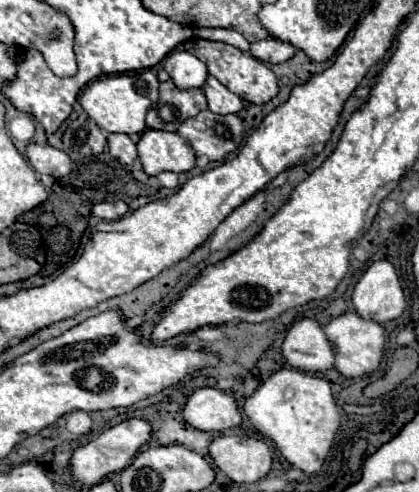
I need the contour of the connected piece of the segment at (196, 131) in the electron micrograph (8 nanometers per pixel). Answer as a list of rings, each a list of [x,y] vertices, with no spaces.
[[[202,110],[198,116],[180,124],[178,134],[188,140],[196,156],[206,156],[210,162],[220,162],[236,150],[244,138],[244,126],[236,114],[212,114]]]

